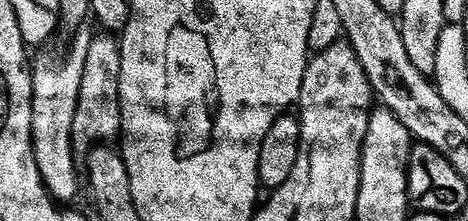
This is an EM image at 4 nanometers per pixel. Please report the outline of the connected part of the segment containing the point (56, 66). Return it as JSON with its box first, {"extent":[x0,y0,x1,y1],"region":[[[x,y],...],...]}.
{"extent":[32,30,94,200],"region":[[[81,30],[76,33],[69,53],[62,60],[41,60],[32,65],[33,73],[33,153],[39,174],[54,200],[73,200],[83,184],[77,181],[77,160],[73,147],[75,110],[79,106],[79,86],[83,82],[83,66],[94,33]]]}

